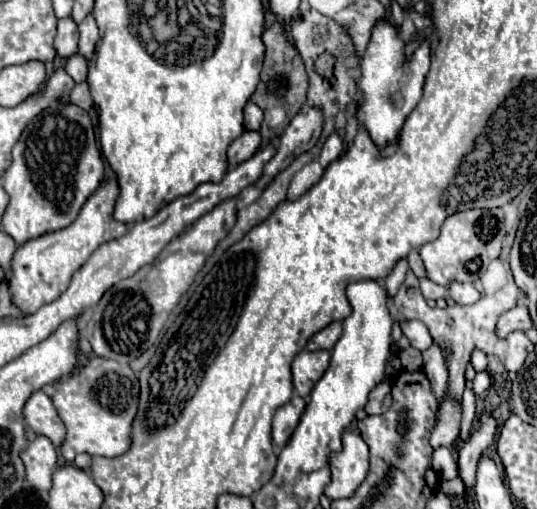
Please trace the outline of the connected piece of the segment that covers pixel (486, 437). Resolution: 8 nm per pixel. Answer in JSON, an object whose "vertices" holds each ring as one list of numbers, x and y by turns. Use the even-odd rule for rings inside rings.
{"vertices":[[482,412,480,414,480,426,470,434,470,438,464,442,460,454,458,454,458,468,460,468,460,478,466,486,466,492,472,490,474,486,474,476,476,476,476,462,482,456,482,452,494,444,498,434,498,422,492,414]]}

